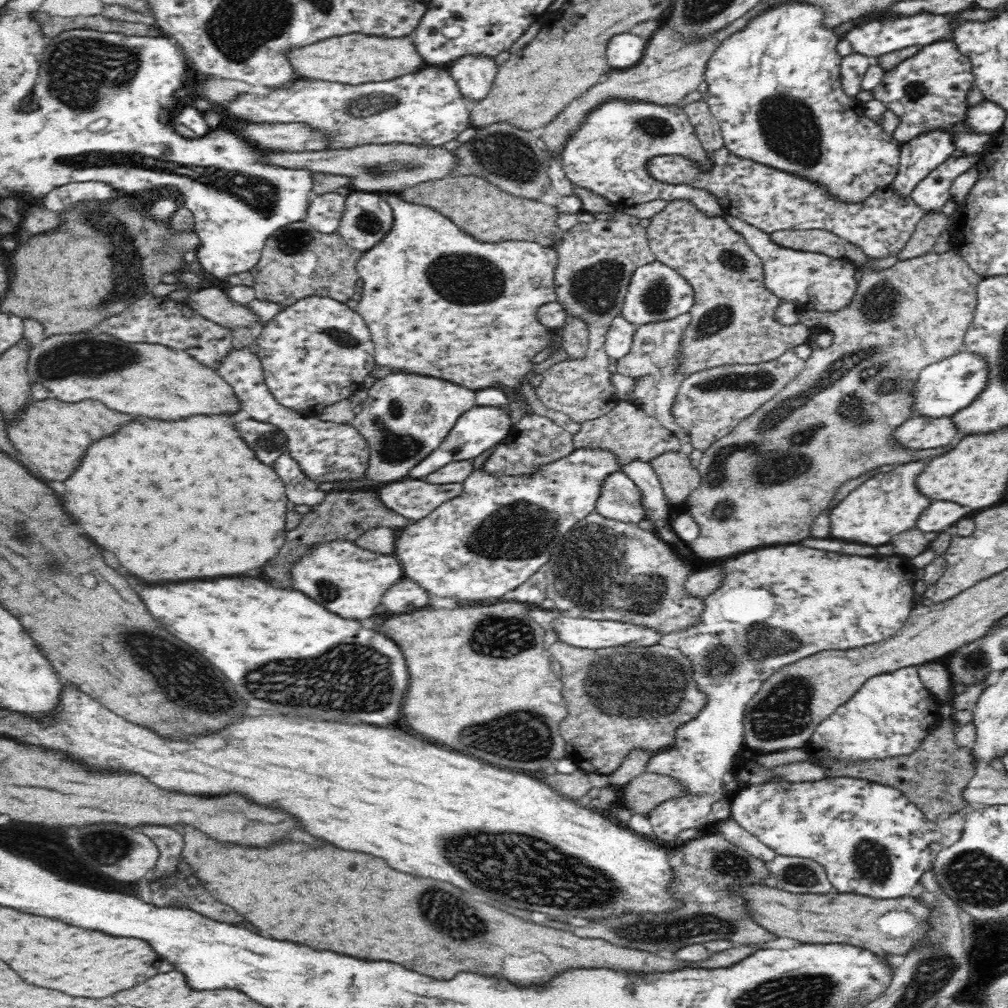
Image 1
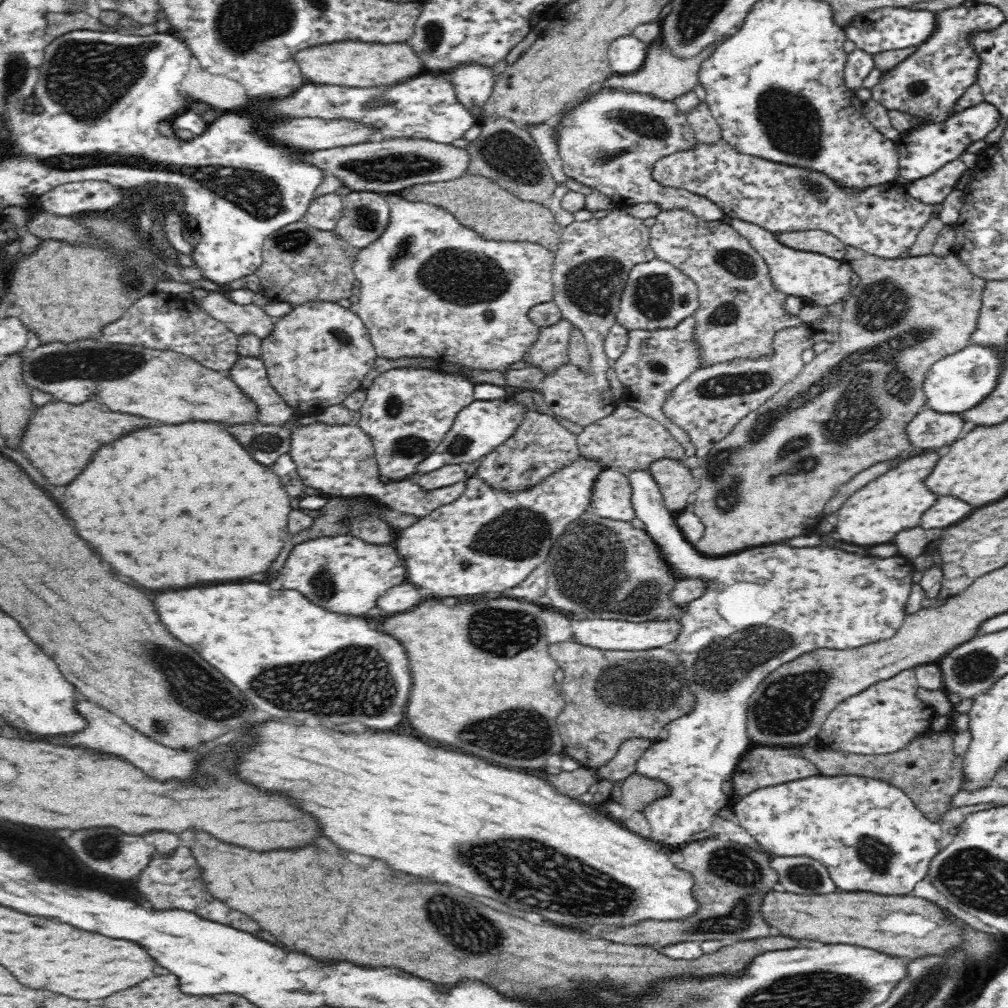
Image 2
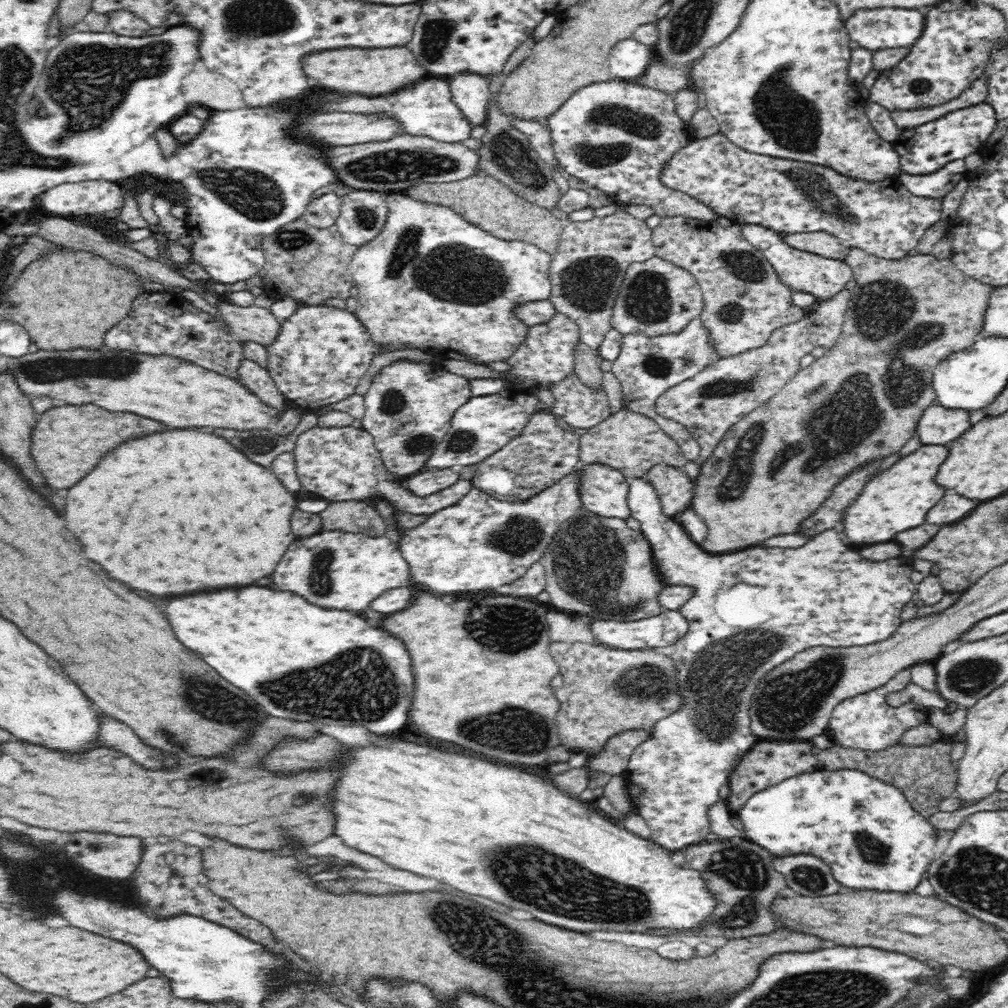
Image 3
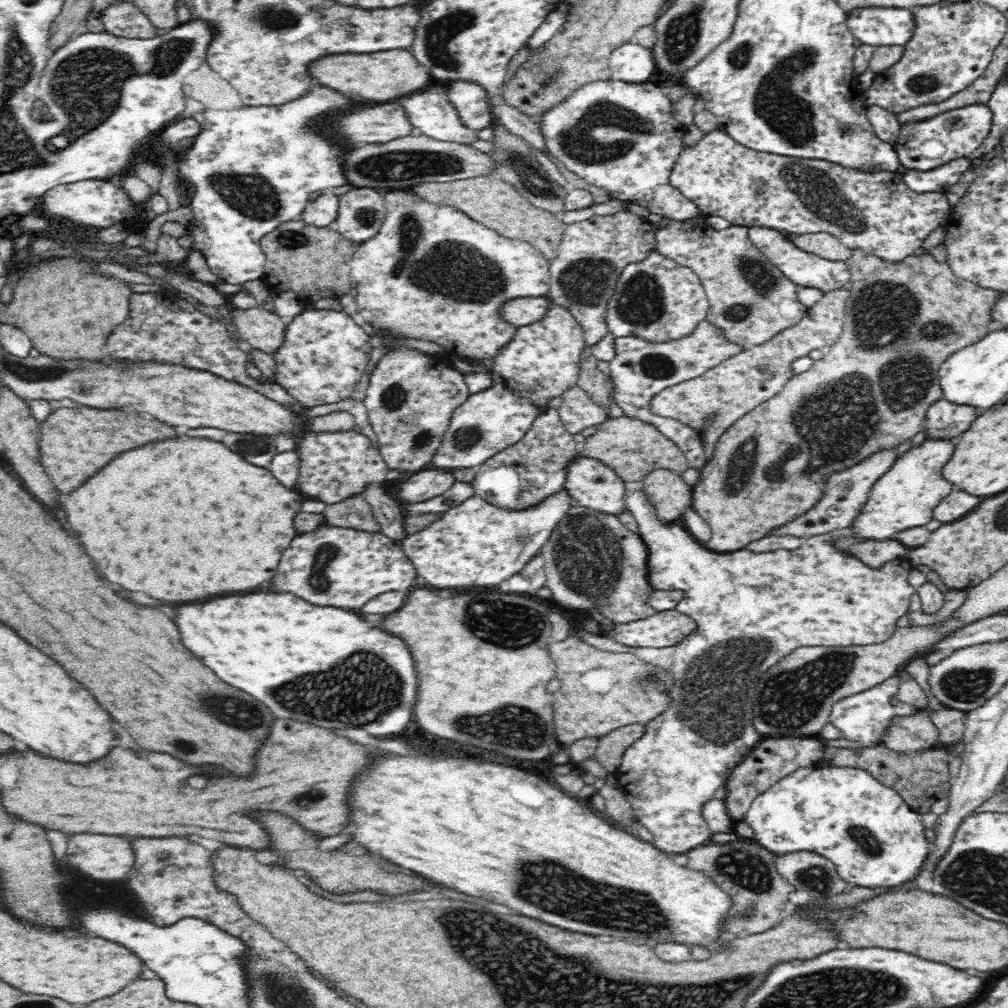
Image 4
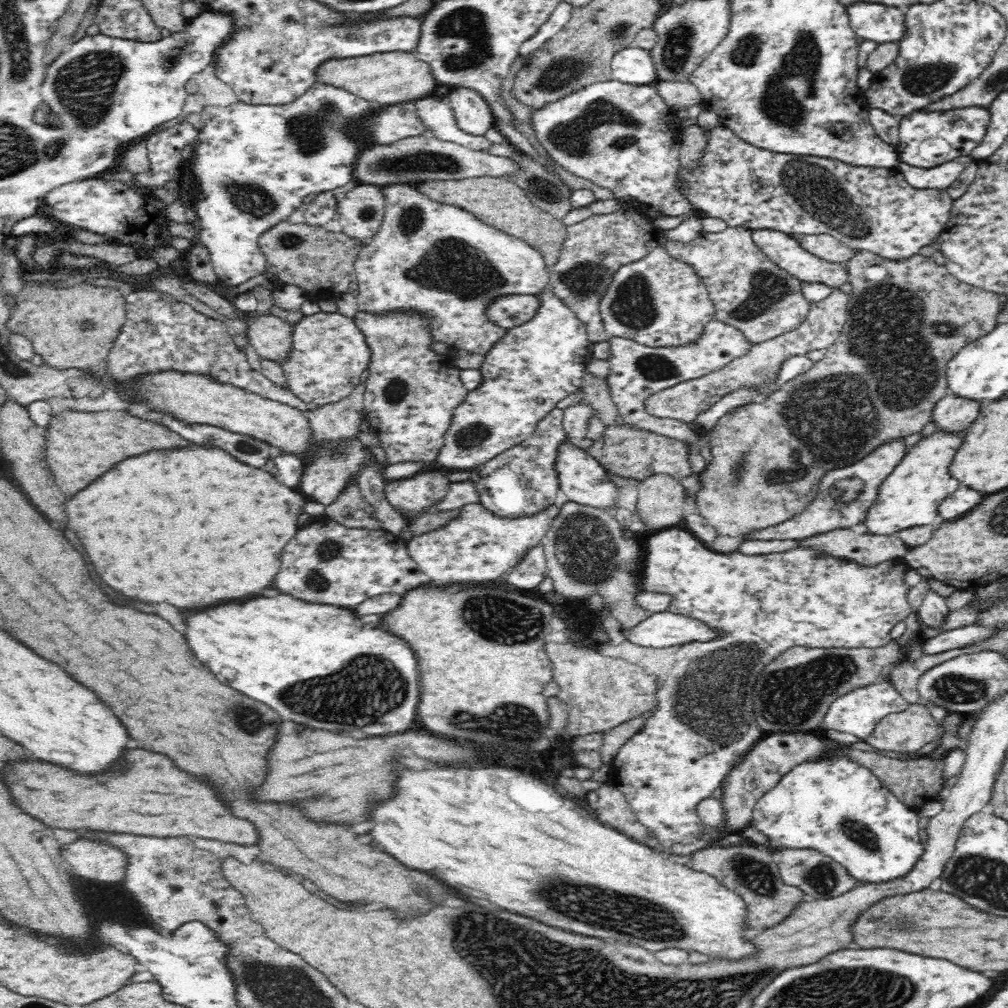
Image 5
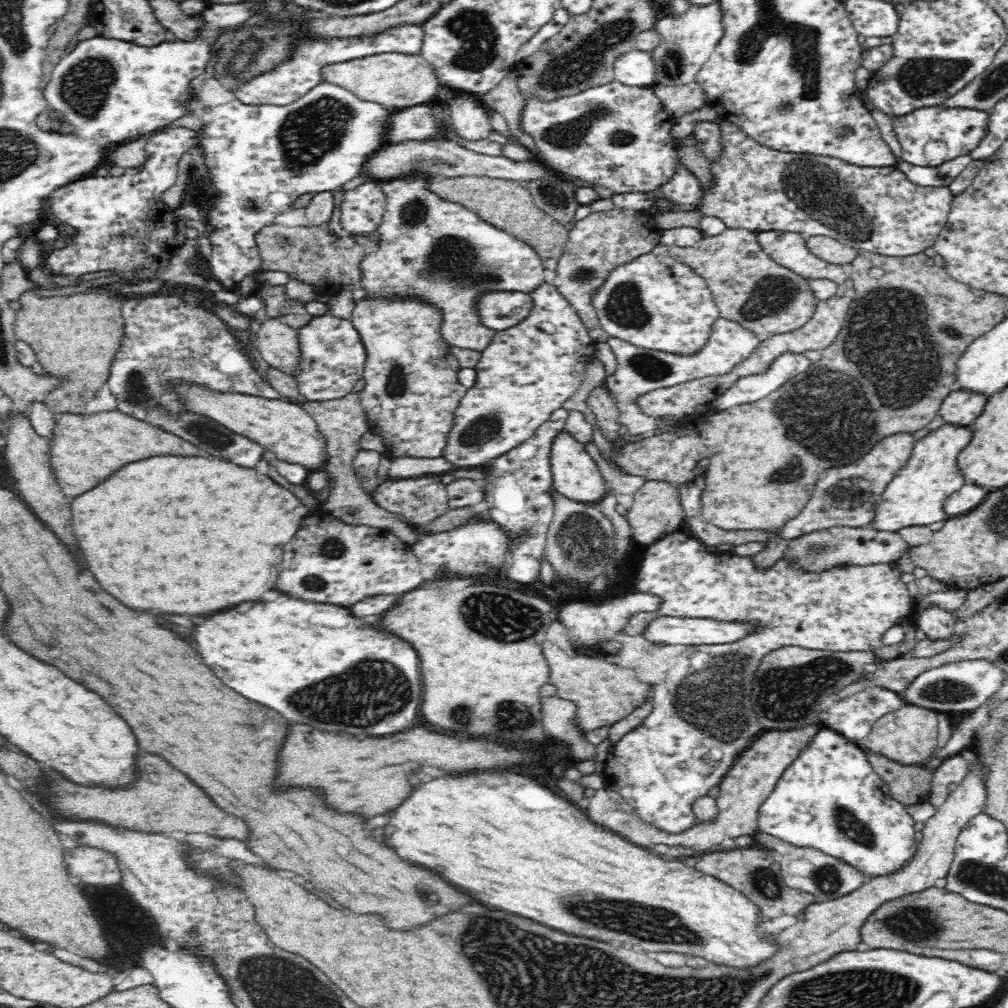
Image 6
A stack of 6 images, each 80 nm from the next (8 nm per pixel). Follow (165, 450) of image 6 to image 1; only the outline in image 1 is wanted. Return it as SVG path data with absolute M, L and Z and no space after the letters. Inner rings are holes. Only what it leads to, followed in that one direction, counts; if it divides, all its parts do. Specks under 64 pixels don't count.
M52 397L41 401L32 400L17 421L7 426L6 431L14 448L30 460L32 468L40 476L46 480L64 482L74 474L74 470L80 466L82 456L94 442L114 434L132 420L136 418L130 414L118 414L106 408L102 402L86 400L78 404L66 404Z

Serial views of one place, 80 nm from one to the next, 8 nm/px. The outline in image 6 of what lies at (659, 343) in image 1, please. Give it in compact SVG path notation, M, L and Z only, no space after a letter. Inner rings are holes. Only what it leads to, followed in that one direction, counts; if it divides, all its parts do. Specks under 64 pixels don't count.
M720 317L713 325L710 340L702 350L693 355L682 356L660 350L643 349L613 337L606 341L615 354L617 367L614 374L605 378L604 384L617 403L621 414L619 421L626 426L630 434L636 436L651 433L660 426L659 419L645 415L634 403L640 394L658 388L681 385L694 379L727 375L739 362L746 360L762 342L758 335L744 329L738 322Z

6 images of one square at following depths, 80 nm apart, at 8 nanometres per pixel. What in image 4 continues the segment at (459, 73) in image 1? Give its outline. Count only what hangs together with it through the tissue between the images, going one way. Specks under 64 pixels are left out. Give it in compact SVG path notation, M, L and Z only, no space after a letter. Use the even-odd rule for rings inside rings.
M454 81L447 85L447 97L458 111L462 124L478 132L492 127L494 115L482 85L466 81Z

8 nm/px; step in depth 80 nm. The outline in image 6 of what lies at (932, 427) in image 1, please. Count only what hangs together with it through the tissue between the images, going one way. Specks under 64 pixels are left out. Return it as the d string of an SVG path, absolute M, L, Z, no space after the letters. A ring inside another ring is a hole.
M955 388L942 402L939 414L950 424L969 426L986 406L988 396L967 388Z

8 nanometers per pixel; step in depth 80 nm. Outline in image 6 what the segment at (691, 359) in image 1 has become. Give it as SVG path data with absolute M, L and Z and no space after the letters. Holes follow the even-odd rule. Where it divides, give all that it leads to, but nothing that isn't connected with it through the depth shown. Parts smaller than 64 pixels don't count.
M726 227L717 236L703 237L691 247L671 246L668 252L676 262L685 264L695 274L705 278L722 318L738 322L744 329L758 335L760 341L805 326L813 317L816 305L820 302L813 293L808 278L778 265L759 245L757 234L742 228Z

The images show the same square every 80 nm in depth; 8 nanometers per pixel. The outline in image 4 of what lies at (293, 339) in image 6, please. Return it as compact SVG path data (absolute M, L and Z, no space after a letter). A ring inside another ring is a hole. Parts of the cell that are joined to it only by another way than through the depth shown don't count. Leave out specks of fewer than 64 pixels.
M254 307L250 310L230 309L236 330L242 340L249 342L253 349L276 356L282 348L288 321L275 312Z

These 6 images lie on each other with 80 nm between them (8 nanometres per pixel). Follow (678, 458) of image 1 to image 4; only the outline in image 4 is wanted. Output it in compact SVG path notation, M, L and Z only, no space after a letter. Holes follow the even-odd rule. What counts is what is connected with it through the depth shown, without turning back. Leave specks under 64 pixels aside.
M654 470L642 480L642 493L652 505L656 519L662 523L672 523L674 520L681 518L686 512L686 506L692 504L693 488L682 480L680 475L669 472L668 470Z

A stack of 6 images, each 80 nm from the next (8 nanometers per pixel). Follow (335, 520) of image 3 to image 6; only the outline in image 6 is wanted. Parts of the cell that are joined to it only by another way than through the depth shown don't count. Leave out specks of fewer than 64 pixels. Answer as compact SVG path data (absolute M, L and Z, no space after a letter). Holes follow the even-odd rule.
M348 393L346 396L334 400L306 400L302 407L317 422L318 430L325 436L327 442L327 455L329 457L324 468L328 479L330 479L330 484L328 484L330 485L330 492L328 492L328 496L320 508L346 524L388 529L391 533L402 534L406 544L414 544L418 536L416 529L408 523L403 523L396 514L378 507L370 499L370 495L363 490L363 486L354 471L353 460L362 450L360 439L363 434L370 431L369 420L364 407L362 407L360 395Z

